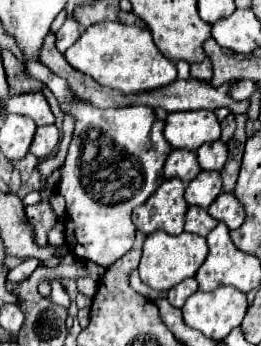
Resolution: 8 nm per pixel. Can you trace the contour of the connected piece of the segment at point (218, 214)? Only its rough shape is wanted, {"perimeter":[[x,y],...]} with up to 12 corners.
{"perimeter":[[233,194],[217,196],[209,214],[231,230],[245,220],[243,206]]}

